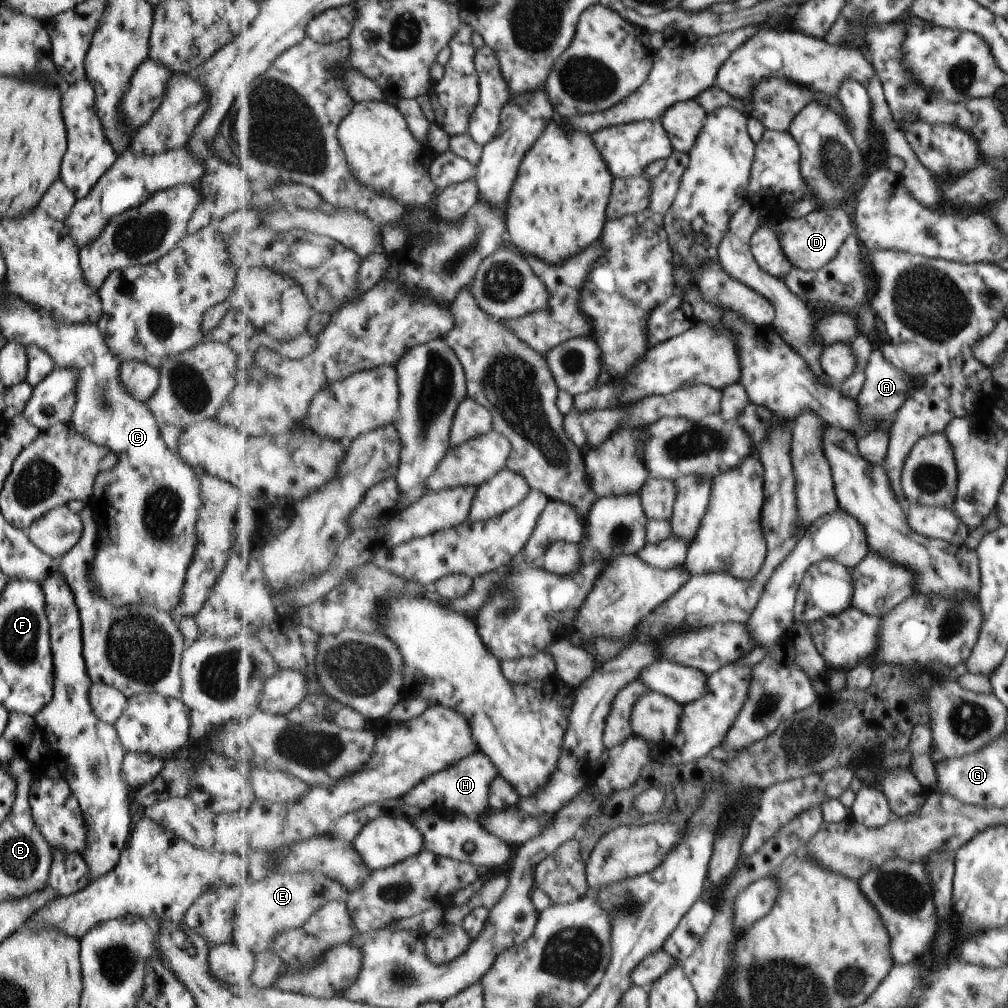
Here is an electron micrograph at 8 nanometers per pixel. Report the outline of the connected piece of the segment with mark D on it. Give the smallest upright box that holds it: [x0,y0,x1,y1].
[773,208,855,271]

